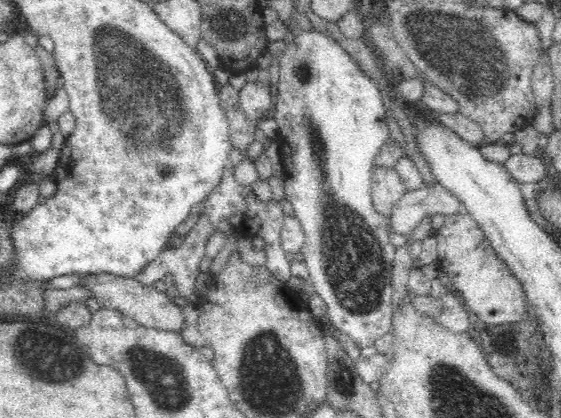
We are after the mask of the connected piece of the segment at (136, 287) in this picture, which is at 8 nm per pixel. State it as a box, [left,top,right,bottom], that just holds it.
[80,274,184,332]

